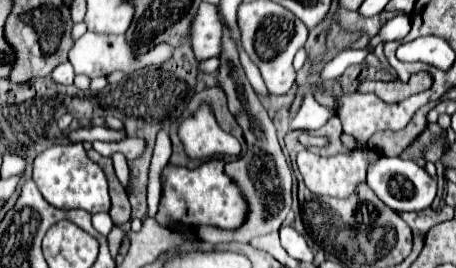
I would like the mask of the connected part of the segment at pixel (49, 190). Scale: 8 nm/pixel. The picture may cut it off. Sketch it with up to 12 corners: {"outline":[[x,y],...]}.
{"outline":[[81,142],[33,160],[33,182],[55,208],[109,212],[103,170]]}

